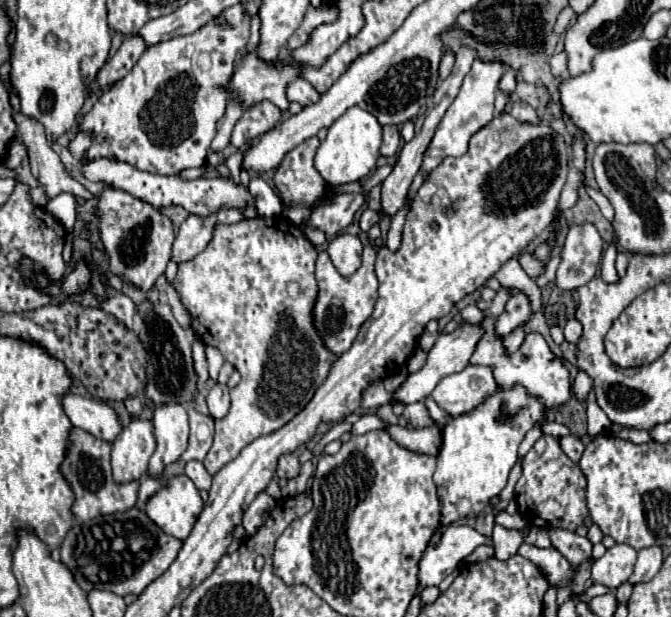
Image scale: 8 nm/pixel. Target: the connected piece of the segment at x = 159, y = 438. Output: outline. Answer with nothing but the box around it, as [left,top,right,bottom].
[150,404,188,476]

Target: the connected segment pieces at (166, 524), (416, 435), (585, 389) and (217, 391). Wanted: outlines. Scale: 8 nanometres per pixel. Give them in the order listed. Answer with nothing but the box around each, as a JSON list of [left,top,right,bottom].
[[146,474,202,540],[384,424,442,456],[574,372,592,398],[208,384,230,418]]

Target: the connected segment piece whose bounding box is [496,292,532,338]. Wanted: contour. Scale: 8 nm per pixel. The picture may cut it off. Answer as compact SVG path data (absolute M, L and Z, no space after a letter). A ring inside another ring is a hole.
M522 292L518 296L512 296L506 302L506 308L504 308L502 316L498 316L498 320L496 320L496 334L502 336L502 338L508 336L516 326L526 324L530 314L532 314L532 310L530 310L528 298Z

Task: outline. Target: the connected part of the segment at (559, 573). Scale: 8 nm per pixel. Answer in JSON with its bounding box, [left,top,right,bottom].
[518,544,574,586]

